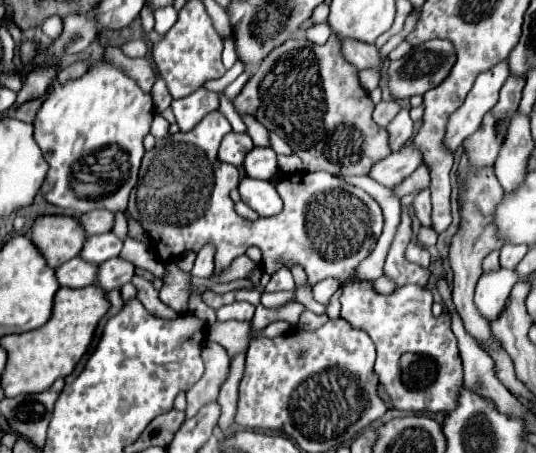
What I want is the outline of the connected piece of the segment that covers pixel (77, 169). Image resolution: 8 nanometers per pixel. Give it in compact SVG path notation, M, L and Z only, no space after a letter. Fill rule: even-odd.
M101 55L89 71L79 79L69 79L65 83L59 83L57 77L49 83L45 101L41 109L35 115L35 141L39 149L43 151L45 161L49 163L49 173L45 177L45 183L41 187L41 195L63 209L73 209L77 215L97 209L103 203L103 209L109 211L125 211L129 203L129 193L137 183L141 157L145 153L143 149L143 137L149 133L151 121L153 121L155 105L151 101L151 95L141 91L141 87L125 75L125 71L105 59ZM107 149L119 149L119 155L103 155ZM81 185L97 185L103 191L79 191Z

